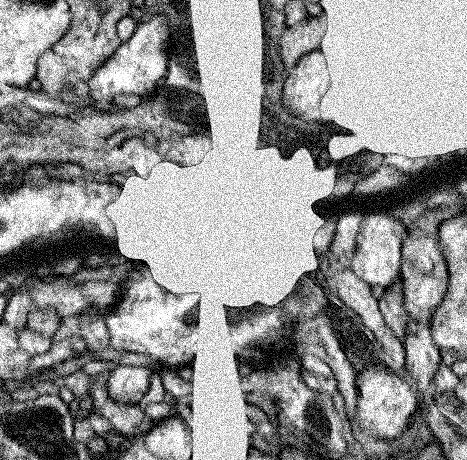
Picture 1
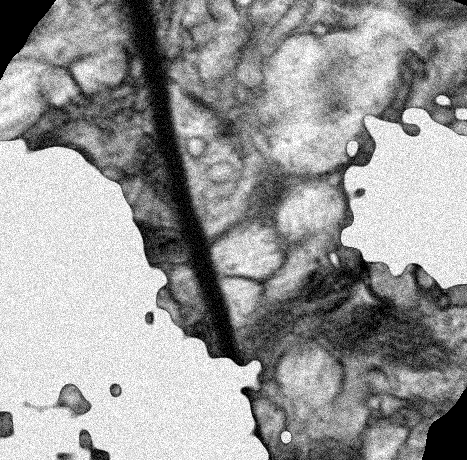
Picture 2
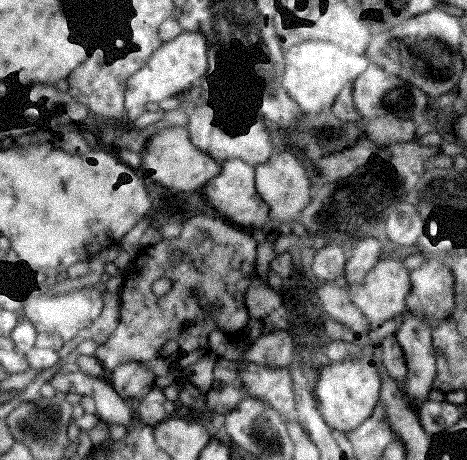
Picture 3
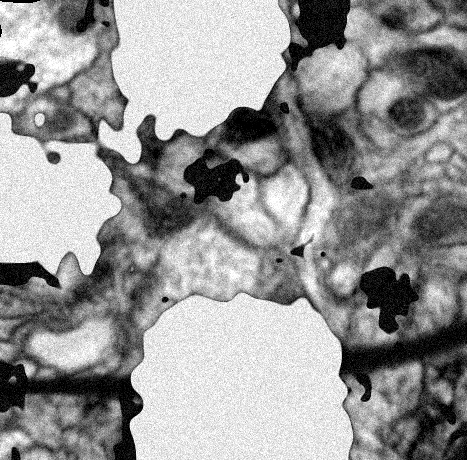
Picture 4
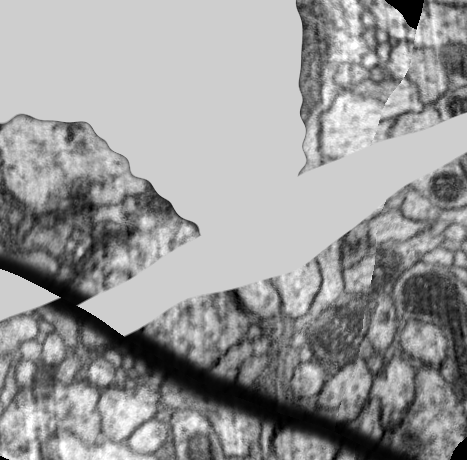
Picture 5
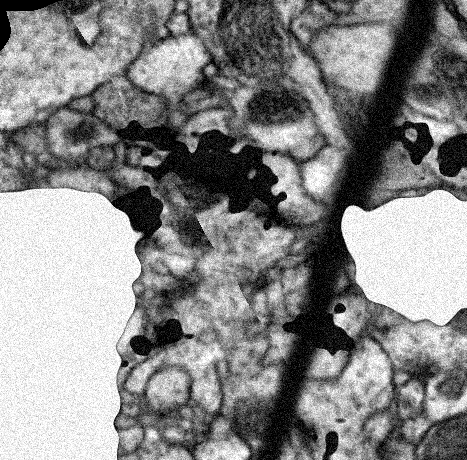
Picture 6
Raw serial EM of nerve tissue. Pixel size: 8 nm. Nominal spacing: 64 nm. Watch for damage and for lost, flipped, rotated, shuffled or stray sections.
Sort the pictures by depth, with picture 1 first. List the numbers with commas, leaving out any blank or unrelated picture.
1, 2, 3, 5, 4, 6

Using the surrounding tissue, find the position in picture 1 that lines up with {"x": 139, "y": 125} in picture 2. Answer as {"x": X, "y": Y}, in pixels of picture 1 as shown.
{"x": 248, "y": 380}

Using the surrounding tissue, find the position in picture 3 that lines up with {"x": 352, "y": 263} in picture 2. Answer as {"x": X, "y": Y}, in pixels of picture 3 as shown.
{"x": 194, "y": 100}

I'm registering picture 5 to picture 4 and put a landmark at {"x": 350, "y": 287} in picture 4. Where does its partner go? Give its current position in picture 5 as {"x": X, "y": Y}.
{"x": 319, "y": 386}

